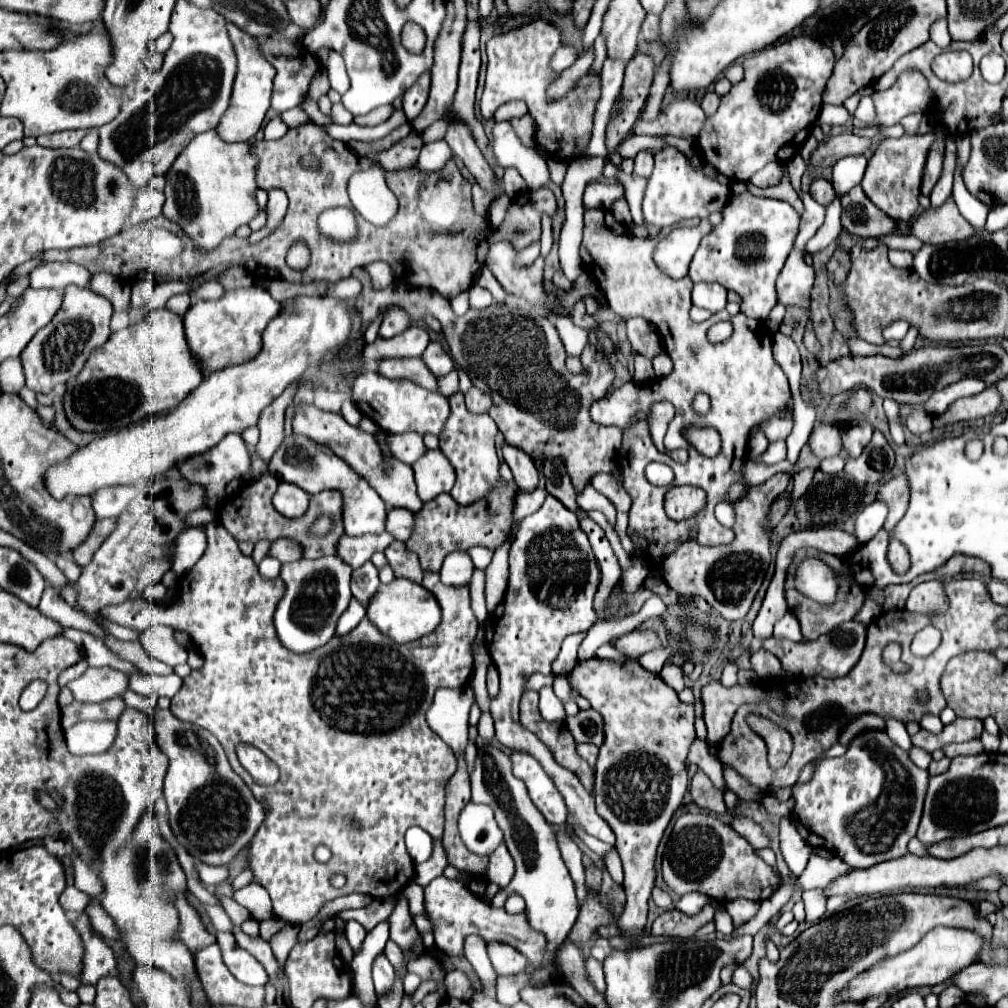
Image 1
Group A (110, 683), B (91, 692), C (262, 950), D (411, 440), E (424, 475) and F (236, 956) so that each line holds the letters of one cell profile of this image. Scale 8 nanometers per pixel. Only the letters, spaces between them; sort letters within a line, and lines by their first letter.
A B
C
D
E
F

